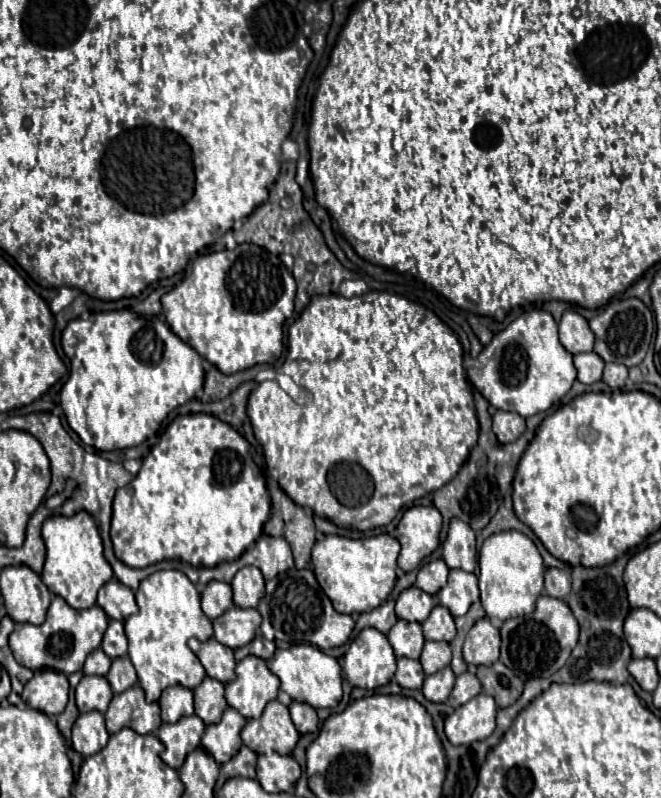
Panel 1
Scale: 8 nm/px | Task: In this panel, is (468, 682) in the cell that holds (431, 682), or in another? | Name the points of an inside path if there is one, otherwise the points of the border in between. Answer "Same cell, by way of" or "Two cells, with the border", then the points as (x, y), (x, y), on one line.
Two cells, with the border (447, 702), (447, 700), (450, 698), (450, 693), (452, 693), (452, 689), (454, 688), (457, 676)

